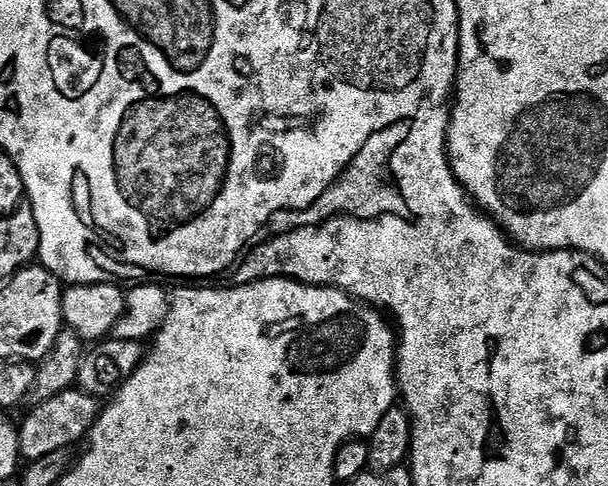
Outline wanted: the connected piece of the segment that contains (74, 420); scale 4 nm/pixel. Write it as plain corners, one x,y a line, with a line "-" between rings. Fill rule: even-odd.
72,387
53,395
53,399
38,402
35,410
19,425
21,457
24,462
36,461
53,451
71,449
82,442
95,426
101,412
100,398
84,389

